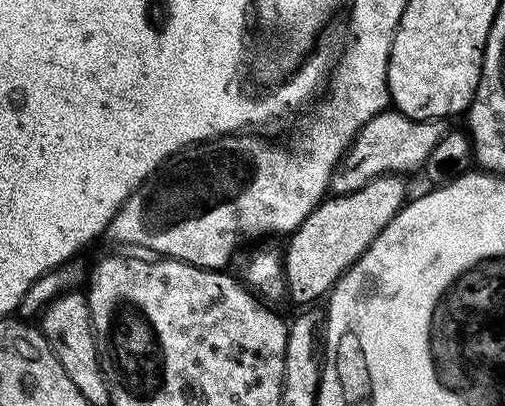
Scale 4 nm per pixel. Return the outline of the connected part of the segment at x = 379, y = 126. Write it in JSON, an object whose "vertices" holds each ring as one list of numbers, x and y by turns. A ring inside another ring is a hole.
{"vertices":[[396,111,376,113,365,126,357,133,345,150,345,156,340,165,333,171,333,184,331,186,334,194,354,193,374,181,377,177,386,175,410,175,424,166,427,155,435,151,435,143,443,139,447,132,444,120,416,121,407,115]]}

